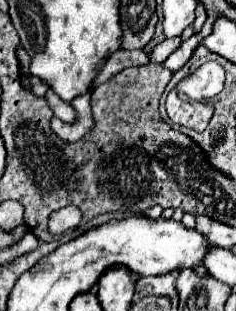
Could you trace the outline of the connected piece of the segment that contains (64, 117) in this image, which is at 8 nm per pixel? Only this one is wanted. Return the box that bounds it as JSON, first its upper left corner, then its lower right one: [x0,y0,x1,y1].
[46,90,76,124]

